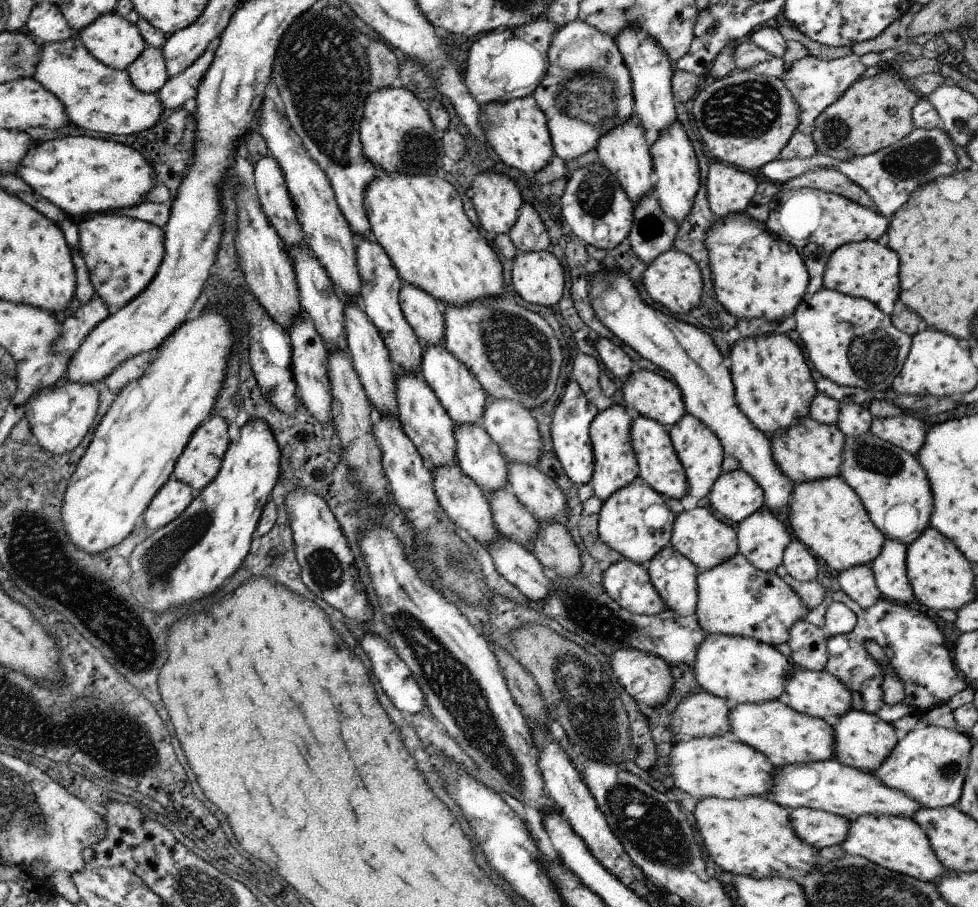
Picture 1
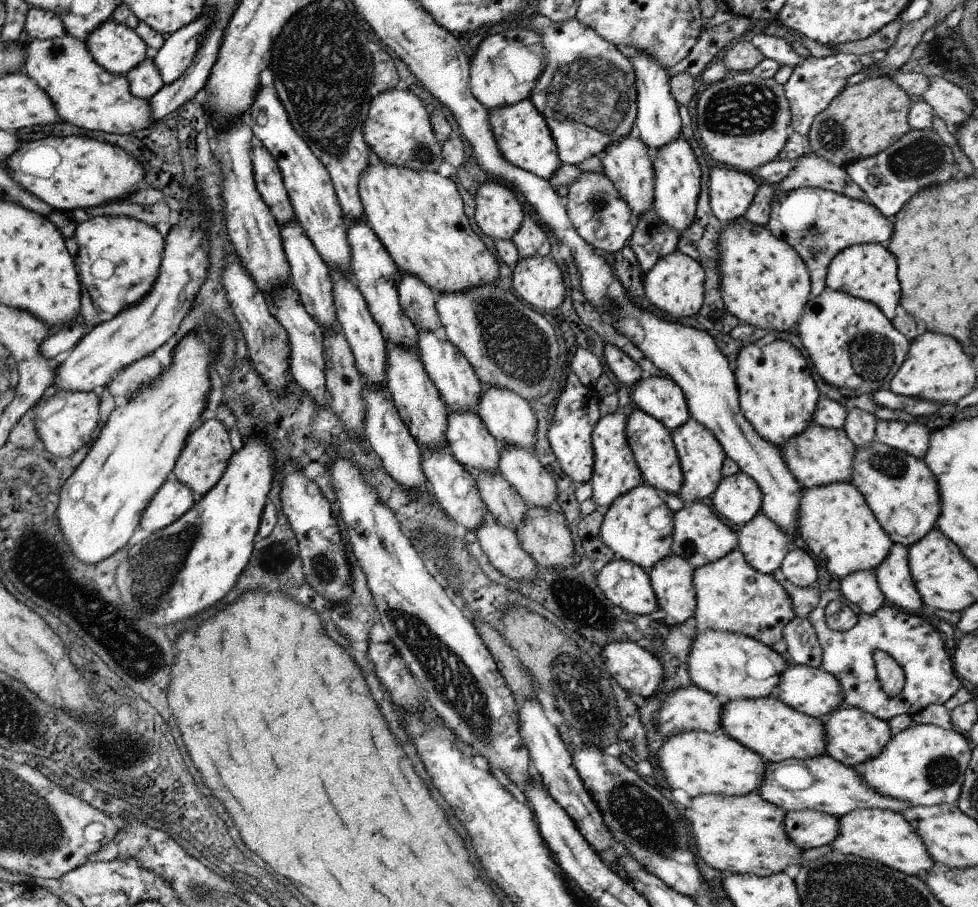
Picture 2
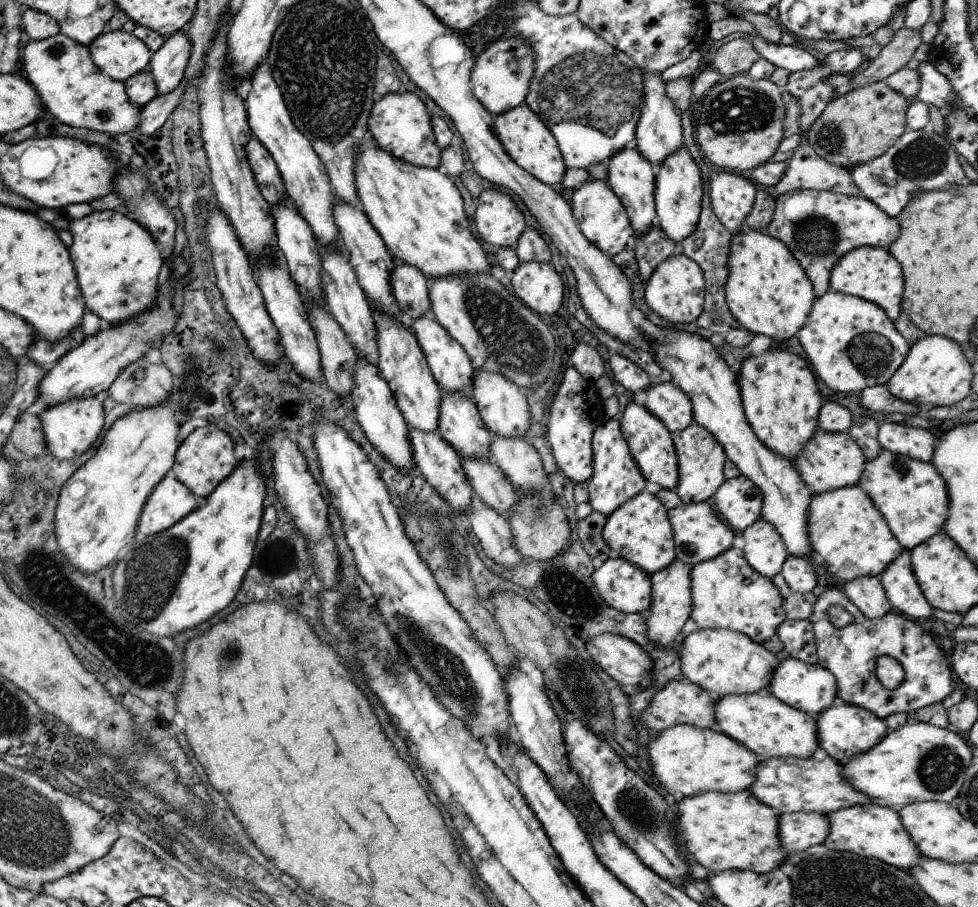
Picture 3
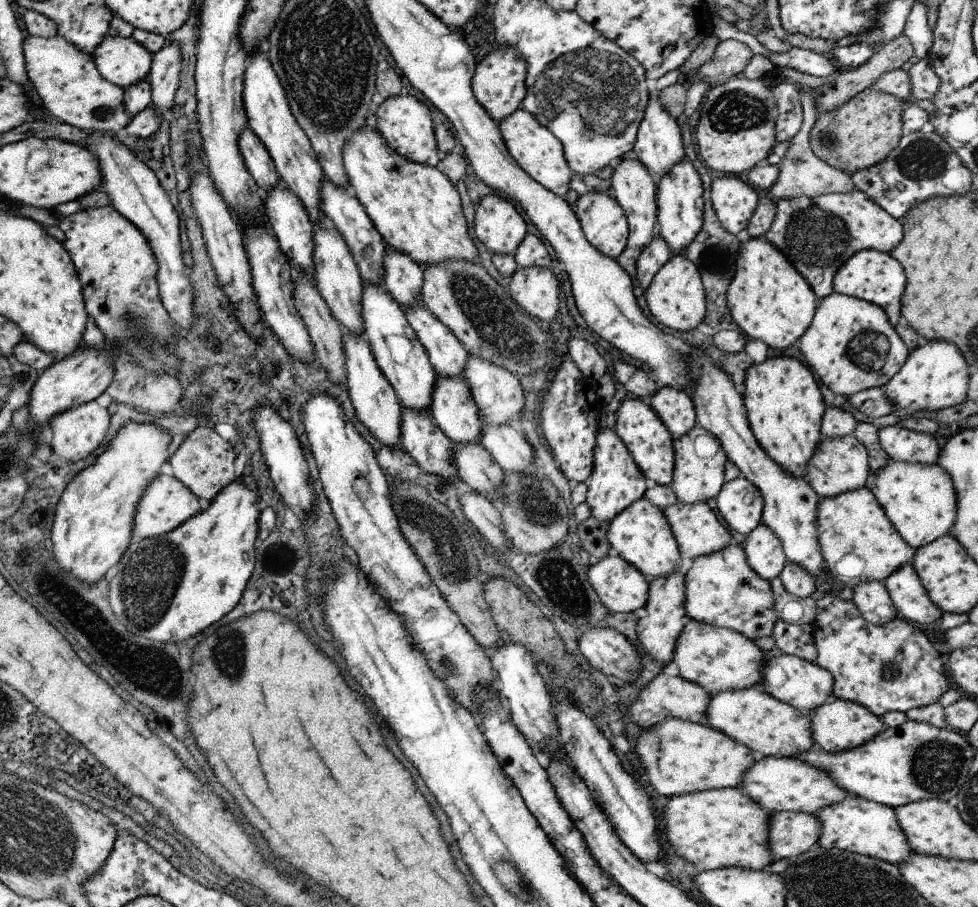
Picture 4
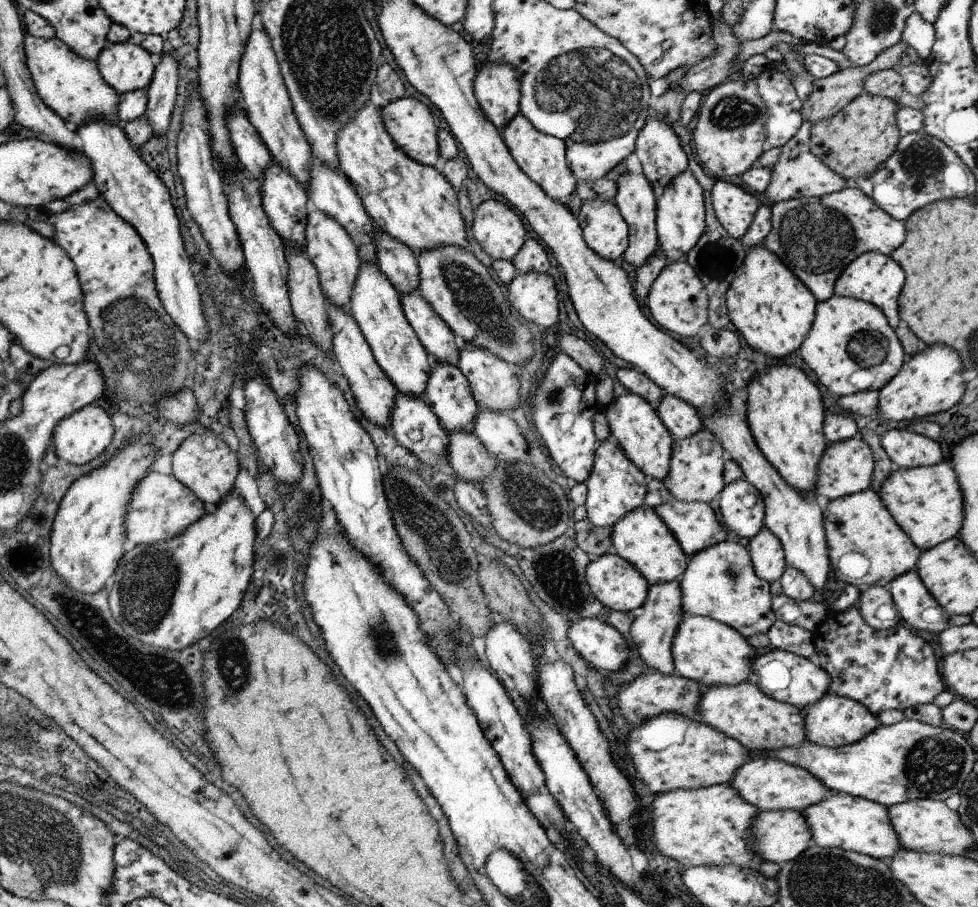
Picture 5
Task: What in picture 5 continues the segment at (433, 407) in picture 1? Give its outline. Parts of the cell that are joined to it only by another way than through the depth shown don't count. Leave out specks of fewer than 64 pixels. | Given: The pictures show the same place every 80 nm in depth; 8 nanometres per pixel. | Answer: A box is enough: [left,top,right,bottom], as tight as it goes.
[350,263,434,397]

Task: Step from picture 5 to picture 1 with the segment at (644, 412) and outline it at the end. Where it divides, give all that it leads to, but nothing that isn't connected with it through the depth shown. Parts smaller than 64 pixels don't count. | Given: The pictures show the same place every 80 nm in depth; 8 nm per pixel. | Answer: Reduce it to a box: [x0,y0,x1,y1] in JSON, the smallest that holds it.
[631,415,689,500]

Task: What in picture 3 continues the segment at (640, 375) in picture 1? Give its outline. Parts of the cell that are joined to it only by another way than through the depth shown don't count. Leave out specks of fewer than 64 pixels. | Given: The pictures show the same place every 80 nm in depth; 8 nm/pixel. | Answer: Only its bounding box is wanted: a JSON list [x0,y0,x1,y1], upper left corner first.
[644,381,694,434]

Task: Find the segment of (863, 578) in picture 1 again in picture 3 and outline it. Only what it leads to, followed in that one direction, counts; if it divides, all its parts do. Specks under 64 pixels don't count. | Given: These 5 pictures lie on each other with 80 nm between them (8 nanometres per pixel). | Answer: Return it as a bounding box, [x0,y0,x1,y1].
[842,575,892,619]

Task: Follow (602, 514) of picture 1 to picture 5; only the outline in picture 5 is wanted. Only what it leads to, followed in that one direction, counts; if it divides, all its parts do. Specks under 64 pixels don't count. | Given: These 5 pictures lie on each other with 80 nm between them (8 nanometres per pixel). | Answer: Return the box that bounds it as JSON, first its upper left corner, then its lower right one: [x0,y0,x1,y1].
[611,505,687,585]

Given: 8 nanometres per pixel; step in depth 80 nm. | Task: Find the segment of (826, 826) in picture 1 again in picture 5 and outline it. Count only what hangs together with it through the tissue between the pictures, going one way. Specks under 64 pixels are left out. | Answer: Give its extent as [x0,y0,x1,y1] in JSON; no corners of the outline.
[751,811,813,865]

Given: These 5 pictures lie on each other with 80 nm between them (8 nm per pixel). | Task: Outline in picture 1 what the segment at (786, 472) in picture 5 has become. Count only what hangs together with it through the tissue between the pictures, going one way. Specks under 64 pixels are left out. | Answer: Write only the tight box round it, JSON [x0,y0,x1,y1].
[729,334,818,436]

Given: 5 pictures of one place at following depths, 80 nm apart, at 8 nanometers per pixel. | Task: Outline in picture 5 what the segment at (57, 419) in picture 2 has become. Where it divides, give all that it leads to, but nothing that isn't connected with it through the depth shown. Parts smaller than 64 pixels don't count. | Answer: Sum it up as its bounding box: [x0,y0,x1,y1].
[52,404,114,465]

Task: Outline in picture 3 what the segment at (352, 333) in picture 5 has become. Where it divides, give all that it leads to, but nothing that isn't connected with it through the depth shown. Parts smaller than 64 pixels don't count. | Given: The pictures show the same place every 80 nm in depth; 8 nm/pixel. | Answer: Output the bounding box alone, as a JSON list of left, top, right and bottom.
[351,359,415,471]

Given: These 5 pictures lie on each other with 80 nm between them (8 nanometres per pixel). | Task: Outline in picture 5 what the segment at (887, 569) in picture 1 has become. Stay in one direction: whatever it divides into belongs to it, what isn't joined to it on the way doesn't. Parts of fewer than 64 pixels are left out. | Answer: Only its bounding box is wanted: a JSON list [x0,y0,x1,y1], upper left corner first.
[885,570,949,633]

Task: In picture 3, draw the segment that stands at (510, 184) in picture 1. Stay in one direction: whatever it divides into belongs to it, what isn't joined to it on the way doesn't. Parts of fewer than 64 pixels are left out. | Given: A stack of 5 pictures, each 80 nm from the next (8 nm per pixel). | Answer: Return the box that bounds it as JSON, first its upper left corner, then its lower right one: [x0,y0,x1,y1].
[474,187,526,248]

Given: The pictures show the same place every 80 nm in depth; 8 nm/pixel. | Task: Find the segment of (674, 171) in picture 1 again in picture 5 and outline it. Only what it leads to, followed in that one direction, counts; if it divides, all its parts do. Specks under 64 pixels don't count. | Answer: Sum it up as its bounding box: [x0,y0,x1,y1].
[655,168,706,263]

